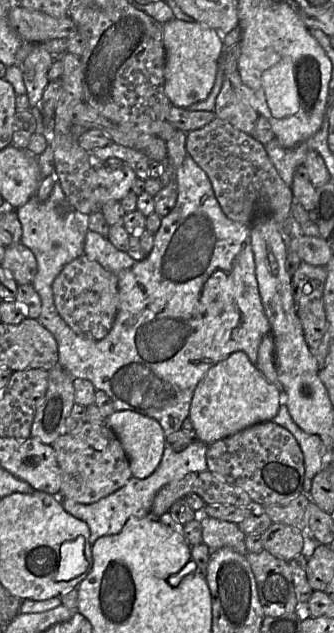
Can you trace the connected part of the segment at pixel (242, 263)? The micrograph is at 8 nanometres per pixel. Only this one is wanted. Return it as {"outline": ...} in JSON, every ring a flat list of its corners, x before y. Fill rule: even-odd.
{"outline":[[187,154,182,164,177,169,178,197,174,208,161,219,160,228,154,233,154,245,150,254,141,261,132,259,127,252,116,249,111,242,100,234,90,231,88,228,88,215,78,212,73,207,67,213,59,213,59,205,64,204,66,196,58,182,55,182,49,198,40,202,36,194,26,204,16,209,18,219,22,226,21,243,28,247,37,260,37,273,32,285,41,300,41,313,37,318,54,337,58,346,58,364,65,369,74,379,85,379,90,381,96,390,105,392,113,401,115,411,132,411,140,415,152,418,161,425,165,434,175,433,182,428,182,424,189,416,190,405,194,391,204,375,218,362,226,359,234,352,244,352,250,362,256,367,259,346,263,337,270,333,270,324,264,313,258,283,255,275,254,254,251,247,250,226,229,219,222,211,215,197,211,182,207,174,198,166,194,159],[85,255,89,259,98,262,106,270,114,274,118,282,119,303,118,312,114,325,108,335,102,340,79,335,59,315,53,298,52,284,64,266,74,259]]}

